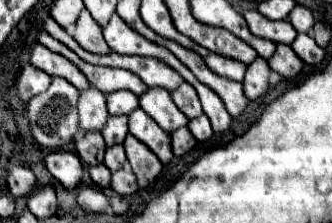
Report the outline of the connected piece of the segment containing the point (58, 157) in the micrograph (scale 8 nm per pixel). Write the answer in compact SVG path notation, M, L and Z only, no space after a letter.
M51 151L45 157L45 165L49 173L63 185L63 187L77 187L83 177L83 163L75 153L69 151Z

